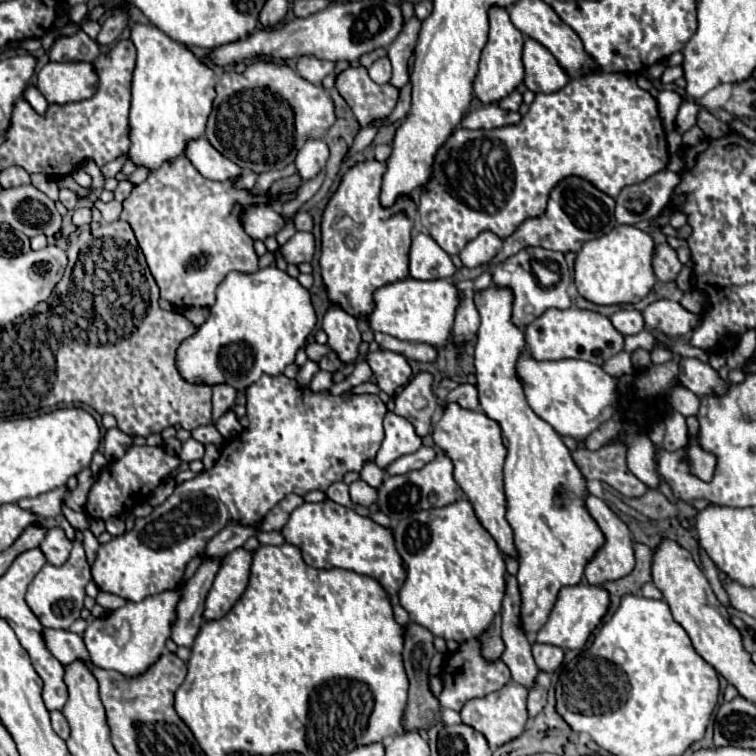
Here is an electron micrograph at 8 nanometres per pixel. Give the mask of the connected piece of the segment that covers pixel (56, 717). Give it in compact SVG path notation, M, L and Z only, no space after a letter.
M52 710L52 712L50 712L50 718L52 718L52 728L54 728L54 732L56 732L62 740L66 740L68 734L70 734L70 728L68 728L68 722L66 722L66 718L62 716L62 712Z

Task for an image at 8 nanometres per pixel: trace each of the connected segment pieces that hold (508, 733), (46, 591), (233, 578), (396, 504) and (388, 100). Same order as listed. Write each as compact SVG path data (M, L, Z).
M508 682L506 686L502 686L500 690L492 692L492 694L486 694L482 698L472 698L464 704L464 708L460 710L460 716L462 716L462 722L472 726L474 730L482 732L484 738L488 740L490 748L498 748L514 738L518 738L524 728L526 728L526 722L528 722L528 710L526 710L526 696L528 696L528 688L522 686L522 684L514 684L514 682Z
M76 534L68 562L64 566L44 564L28 586L26 604L34 612L34 616L40 620L42 626L68 630L70 624L80 618L80 612L84 608L84 604L82 604L84 602L84 588L90 580L92 580L92 574L90 574L90 564L86 562L86 554L84 554L82 534Z
M236 548L234 552L222 558L214 584L206 596L206 610L204 610L206 620L222 618L242 596L242 592L248 586L250 562L252 552L246 548Z
M438 452L436 460L428 462L420 470L412 470L404 476L384 476L384 480L378 488L378 500L376 502L378 502L378 508L396 526L404 516L408 516L412 512L442 508L442 506L448 506L460 498L464 498L464 492L452 478L452 462L450 462L450 458L446 458L446 454Z
M348 66L336 76L336 88L346 104L352 108L354 118L360 128L372 124L374 120L386 118L400 96L400 90L392 84L376 84L364 66Z

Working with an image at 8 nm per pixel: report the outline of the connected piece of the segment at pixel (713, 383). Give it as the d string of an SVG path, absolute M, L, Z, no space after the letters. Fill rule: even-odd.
M680 358L680 376L678 382L684 388L690 388L696 396L706 394L724 394L728 388L728 382L718 376L718 372L698 358Z

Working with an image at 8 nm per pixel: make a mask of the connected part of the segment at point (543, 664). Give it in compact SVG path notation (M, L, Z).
M534 642L532 644L532 654L534 654L536 666L540 670L546 670L546 672L554 672L564 660L564 650L558 648L558 646L550 646L550 644Z

